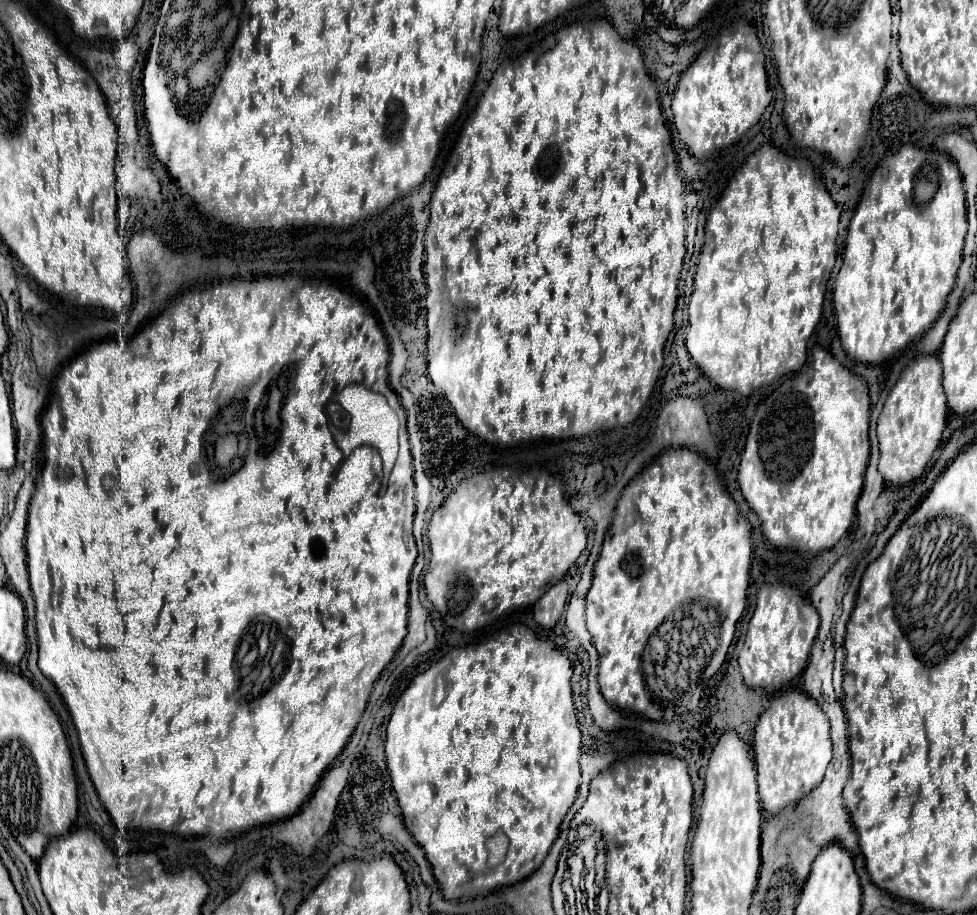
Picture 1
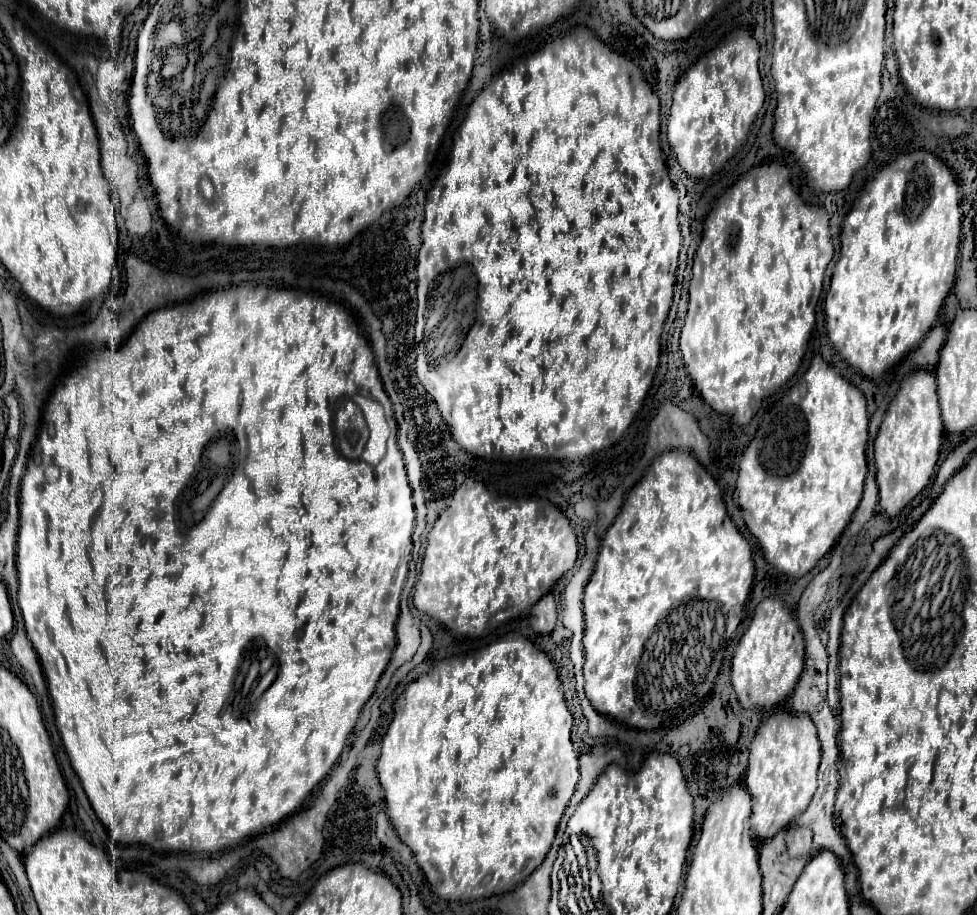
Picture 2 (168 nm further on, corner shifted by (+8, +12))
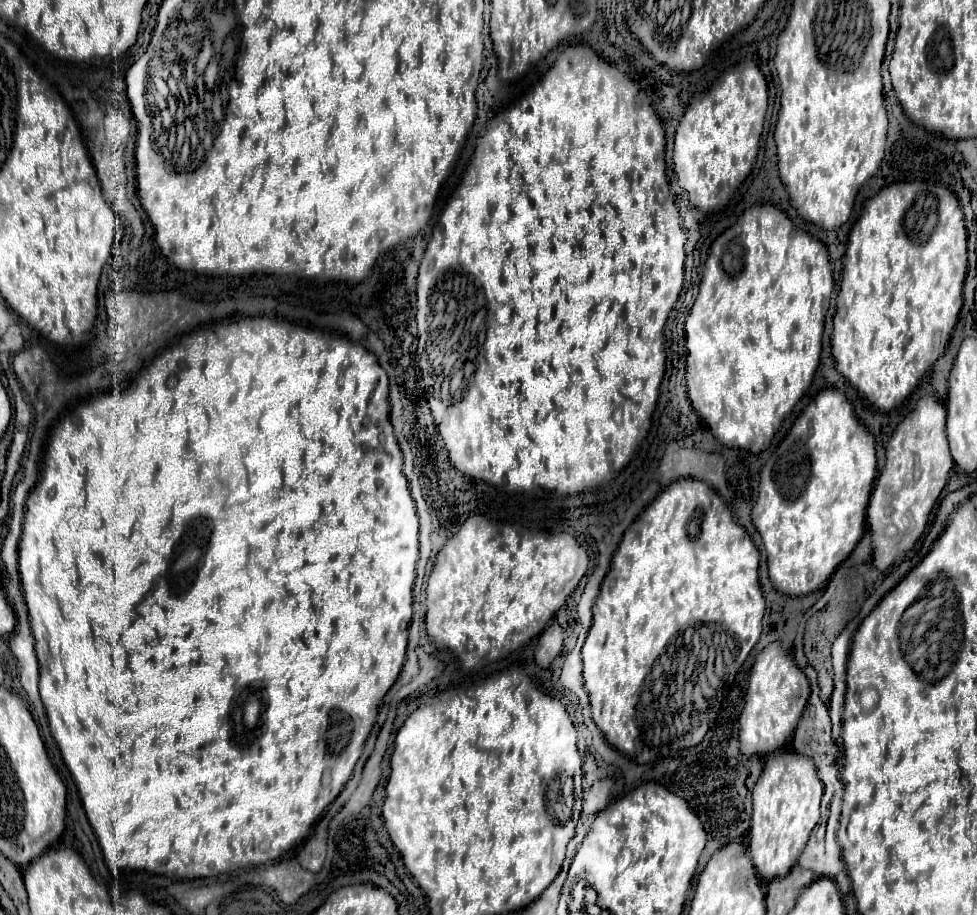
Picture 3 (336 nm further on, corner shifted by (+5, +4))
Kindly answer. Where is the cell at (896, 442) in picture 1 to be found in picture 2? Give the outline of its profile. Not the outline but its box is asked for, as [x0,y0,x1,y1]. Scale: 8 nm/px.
[875,370,943,518]

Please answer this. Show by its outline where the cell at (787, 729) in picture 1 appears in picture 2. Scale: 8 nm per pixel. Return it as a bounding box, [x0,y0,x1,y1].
[745,712,819,840]

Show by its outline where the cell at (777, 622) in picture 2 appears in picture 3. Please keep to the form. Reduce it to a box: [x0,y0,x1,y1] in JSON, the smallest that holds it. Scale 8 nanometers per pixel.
[740,642,810,756]

